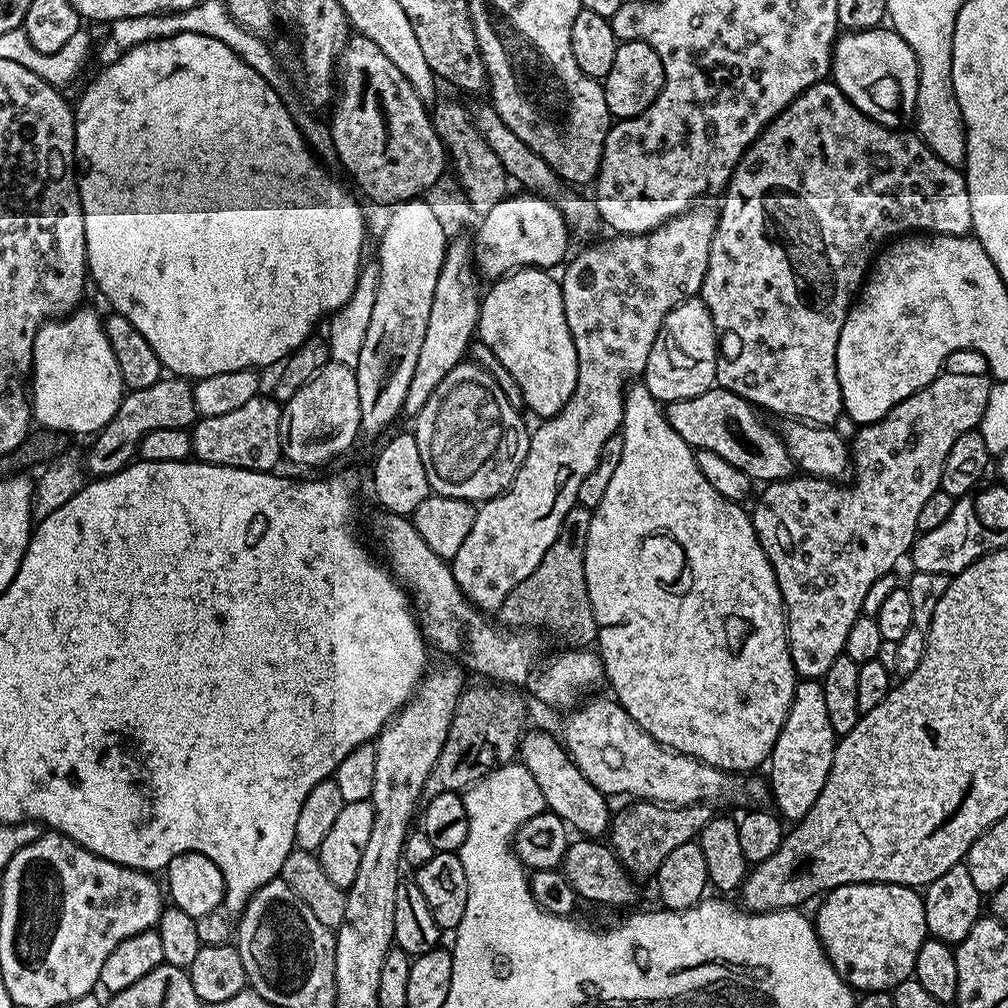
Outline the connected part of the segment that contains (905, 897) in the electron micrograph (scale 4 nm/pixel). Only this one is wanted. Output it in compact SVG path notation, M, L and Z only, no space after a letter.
M847 884L827 893L819 904L814 923L820 944L834 970L838 970L853 990L887 992L915 973L918 950L922 950L922 942L929 939L924 898L917 889L907 888L905 884Z

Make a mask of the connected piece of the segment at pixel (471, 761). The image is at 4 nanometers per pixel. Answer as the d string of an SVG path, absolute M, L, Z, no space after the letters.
M495 682L476 683L480 684L469 683L460 693L446 742L442 742L442 754L438 754L438 762L434 762L430 778L426 778L425 797L443 792L463 793L495 768L517 759L520 738L526 728L524 719L528 716L525 693Z

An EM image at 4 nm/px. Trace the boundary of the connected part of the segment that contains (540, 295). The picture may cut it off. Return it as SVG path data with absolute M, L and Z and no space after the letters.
M519 268L517 272L510 272L506 276L500 277L491 285L492 289L483 293L480 301L480 322L478 325L479 343L486 345L491 352L496 355L498 362L502 362L502 366L506 366L506 370L510 370L510 378L514 378L514 382L518 382L518 386L522 390L522 398L524 399L523 407L529 408L534 415L539 418L547 418L556 416L561 412L562 406L566 406L566 402L574 394L574 386L580 379L580 358L576 355L576 347L574 346L574 338L570 326L566 326L566 314L564 313L564 290L559 279L552 277L551 271L543 268Z

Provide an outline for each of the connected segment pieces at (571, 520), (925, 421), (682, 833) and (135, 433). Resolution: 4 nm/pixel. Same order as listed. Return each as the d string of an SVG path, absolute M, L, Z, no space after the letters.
M579 506L564 515L558 538L554 538L554 546L546 550L542 562L538 562L538 570L506 594L506 602L502 602L498 610L499 623L505 629L553 632L564 643L561 645L572 650L588 650L597 643L598 622L594 618L594 606L590 606L584 569L591 521L592 512Z
M941 371L926 387L895 404L878 422L863 425L857 431L860 433L851 437L854 476L856 472L852 488L847 488L844 482L793 474L786 480L771 481L756 509L751 509L758 542L774 570L782 594L790 658L797 677L820 680L826 670L830 670L834 658L844 655L846 634L850 634L850 626L862 615L866 590L870 590L878 578L893 571L916 540L918 513L930 496L940 490L942 466L946 454L950 454L950 446L979 425L993 381L976 372L948 371Z
M647 802L629 803L629 808L617 811L610 825L610 847L616 857L623 862L624 868L633 877L655 877L656 871L678 850L678 846L693 843L706 826L709 817L698 804L685 808L670 808L662 804Z
M162 378L146 390L131 390L121 400L114 418L95 433L92 449L86 456L86 468L93 477L109 476L133 463L144 436L163 427L191 429L198 417L194 406L192 384L184 378Z

